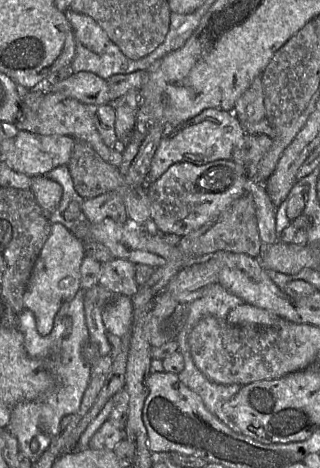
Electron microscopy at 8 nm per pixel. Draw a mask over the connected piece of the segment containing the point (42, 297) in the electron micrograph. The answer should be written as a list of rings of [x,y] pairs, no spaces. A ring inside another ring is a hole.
[[[60,223],[51,226],[50,235],[45,242],[32,270],[23,303],[36,318],[36,328],[42,336],[50,333],[53,320],[63,303],[74,298],[80,286],[80,267],[83,262],[86,244]]]

